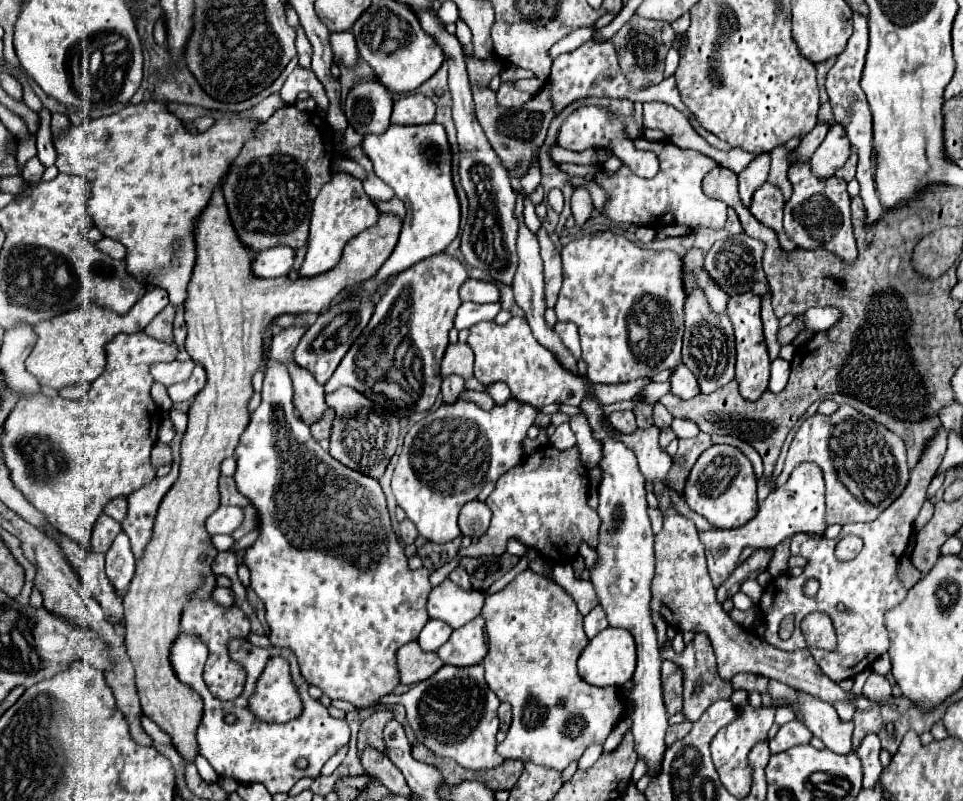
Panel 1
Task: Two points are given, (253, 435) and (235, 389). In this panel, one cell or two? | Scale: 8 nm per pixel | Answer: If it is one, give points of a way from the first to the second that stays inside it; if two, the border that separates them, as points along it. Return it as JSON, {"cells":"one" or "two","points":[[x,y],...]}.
{"cells":"two","points":[[235,457],[235,451],[238,447],[239,439],[242,437],[243,431],[247,428],[247,423],[249,423],[251,418],[251,413]]}

